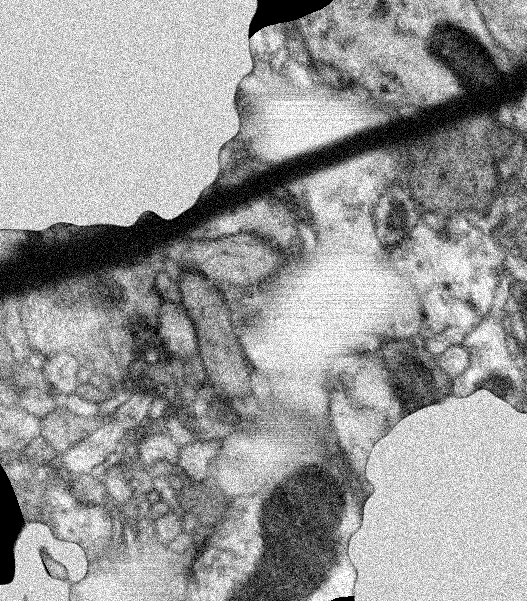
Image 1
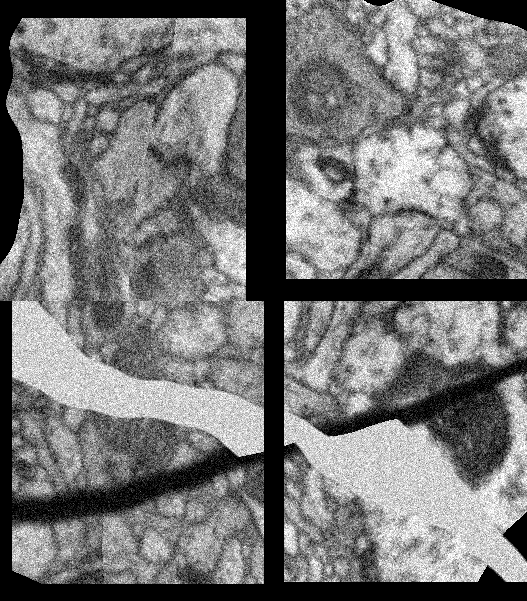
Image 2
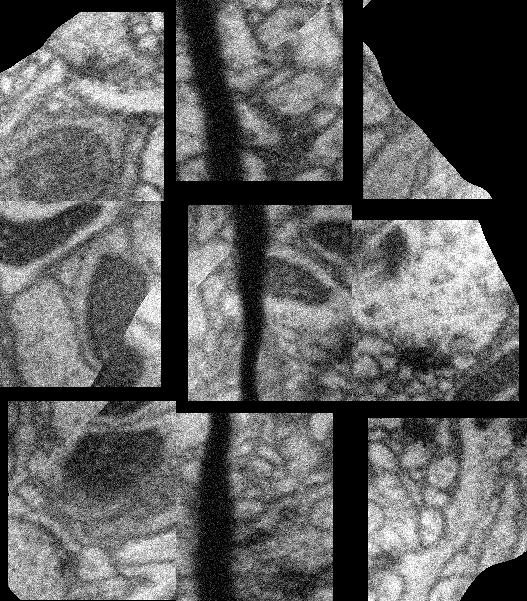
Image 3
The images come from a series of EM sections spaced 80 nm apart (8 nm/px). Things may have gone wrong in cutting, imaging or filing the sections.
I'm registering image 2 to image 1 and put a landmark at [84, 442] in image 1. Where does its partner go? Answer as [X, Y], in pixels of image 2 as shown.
[220, 552]

